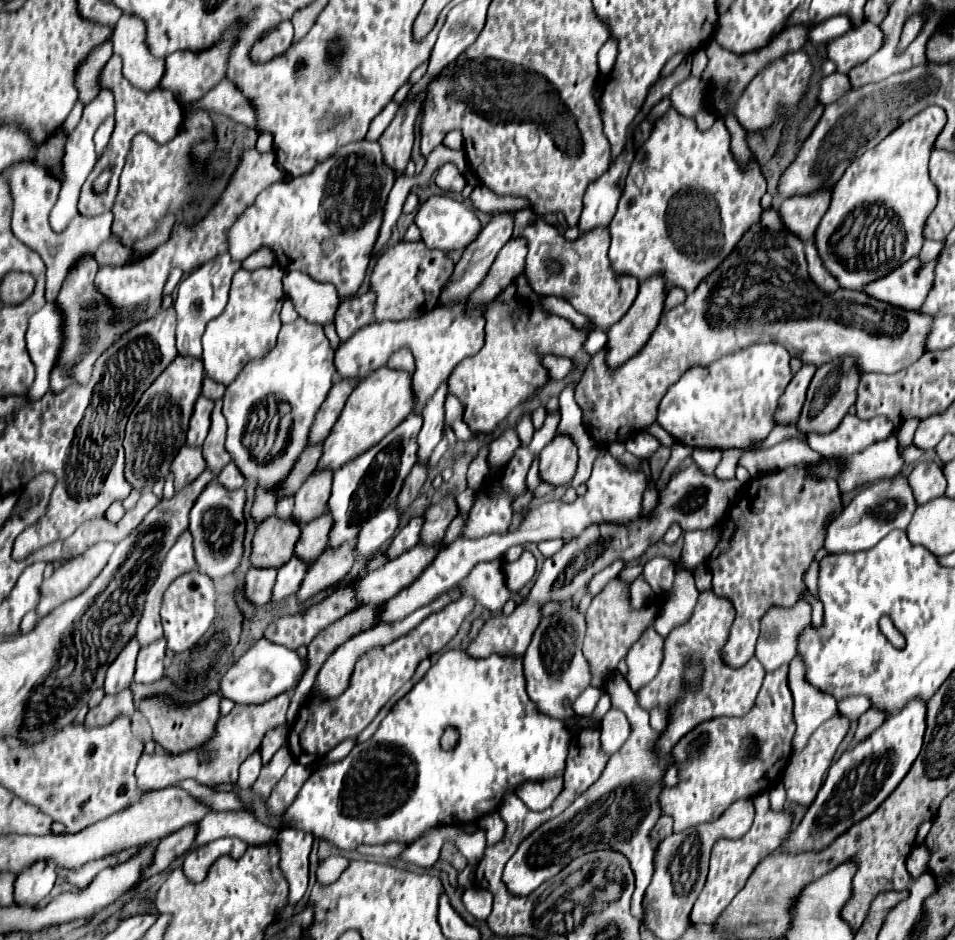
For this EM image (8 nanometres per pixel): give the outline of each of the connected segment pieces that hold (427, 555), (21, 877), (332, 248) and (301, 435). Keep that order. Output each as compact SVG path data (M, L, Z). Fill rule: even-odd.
M442 542L434 546L418 544L412 550L390 560L378 572L368 574L364 580L360 580L358 596L362 604L368 602L384 604L386 600L396 596L402 588L410 586L432 564L432 560L438 556L440 550L442 550Z
M38 860L30 868L18 874L16 878L16 904L36 906L54 886L56 882L56 862L54 860Z
M364 140L346 144L338 148L338 152L334 152L330 158L316 164L310 174L292 178L288 182L278 182L262 190L254 204L246 208L228 230L228 252L234 260L242 262L252 252L266 246L276 252L276 260L284 270L300 270L316 282L334 284L338 296L342 298L352 296L366 276L372 248L382 226L384 204L394 180L396 172L386 166L378 142Z
M298 318L292 324L282 324L276 346L266 356L250 360L226 388L222 412L228 422L228 434L224 448L242 476L254 480L256 488L260 486L272 492L290 474L308 446L310 428L332 388L334 372L334 350L322 326Z

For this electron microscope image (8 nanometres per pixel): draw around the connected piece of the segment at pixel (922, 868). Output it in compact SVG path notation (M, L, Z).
M916 844L908 856L908 872L916 880L924 872L928 872L928 860L930 860L930 850L924 844Z

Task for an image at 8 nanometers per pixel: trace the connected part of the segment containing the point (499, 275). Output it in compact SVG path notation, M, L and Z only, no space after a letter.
M512 238L496 256L490 272L482 284L470 294L466 308L471 310L478 303L492 302L506 286L510 286L522 272L526 264L528 244L524 238Z

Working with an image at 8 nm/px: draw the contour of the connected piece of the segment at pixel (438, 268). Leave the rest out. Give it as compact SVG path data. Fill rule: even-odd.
M398 242L388 248L378 260L370 276L370 290L376 294L374 302L374 318L376 322L384 320L408 320L418 318L430 308L436 306L438 296L450 274L454 270L454 262L438 250L426 248L422 242Z

